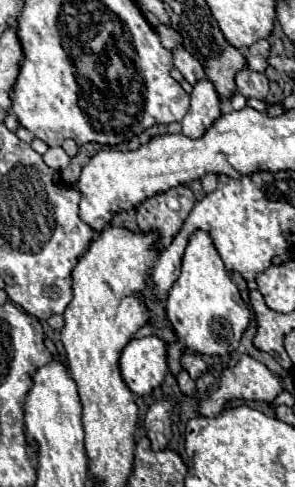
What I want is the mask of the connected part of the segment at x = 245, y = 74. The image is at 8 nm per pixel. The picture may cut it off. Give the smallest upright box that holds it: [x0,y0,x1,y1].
[235,67,269,99]

